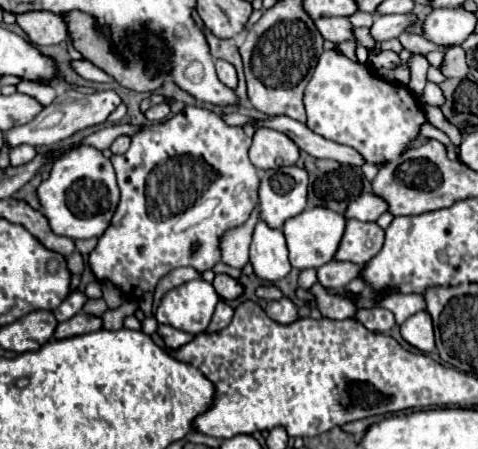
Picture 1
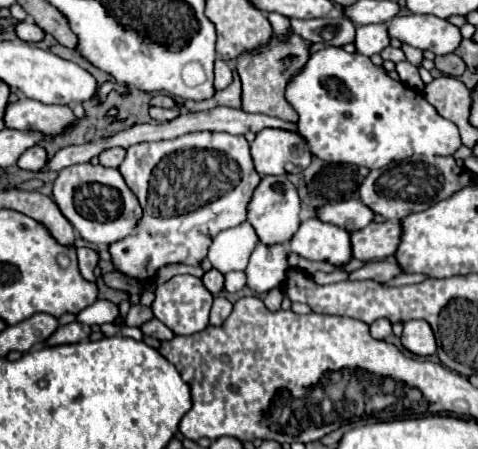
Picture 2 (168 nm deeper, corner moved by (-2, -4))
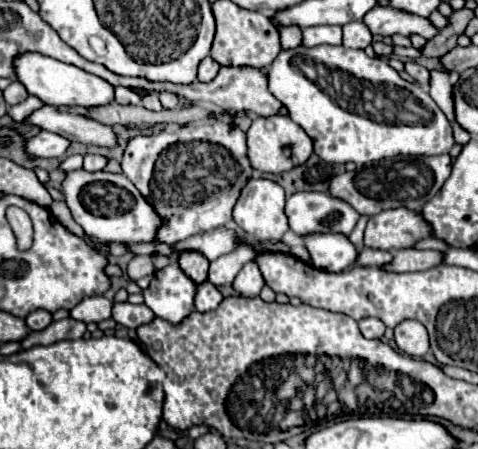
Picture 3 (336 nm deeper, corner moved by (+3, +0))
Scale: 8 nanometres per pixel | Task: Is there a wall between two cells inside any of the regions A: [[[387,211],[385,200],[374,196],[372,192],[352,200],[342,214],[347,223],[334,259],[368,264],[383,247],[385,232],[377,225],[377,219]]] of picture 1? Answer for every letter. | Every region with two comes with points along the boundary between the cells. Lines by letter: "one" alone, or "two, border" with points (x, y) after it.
A: two, border (347, 219), (355, 218), (363, 221), (376, 221)

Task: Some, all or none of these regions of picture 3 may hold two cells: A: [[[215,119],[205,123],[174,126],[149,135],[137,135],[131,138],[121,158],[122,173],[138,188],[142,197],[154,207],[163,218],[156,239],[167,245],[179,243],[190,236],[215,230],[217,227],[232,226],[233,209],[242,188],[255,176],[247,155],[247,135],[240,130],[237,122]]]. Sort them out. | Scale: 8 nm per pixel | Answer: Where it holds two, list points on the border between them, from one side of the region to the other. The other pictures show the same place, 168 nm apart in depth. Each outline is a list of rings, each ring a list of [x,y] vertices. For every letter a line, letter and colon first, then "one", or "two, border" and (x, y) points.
A: one

